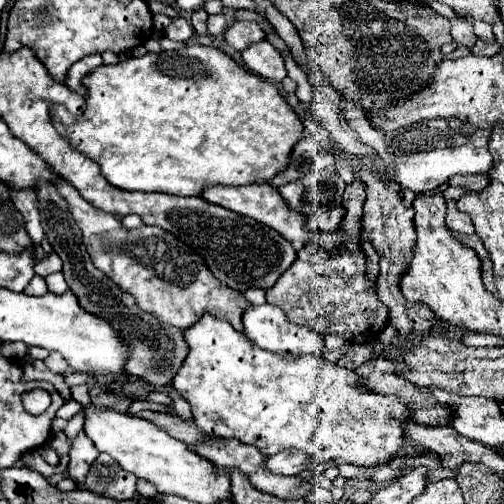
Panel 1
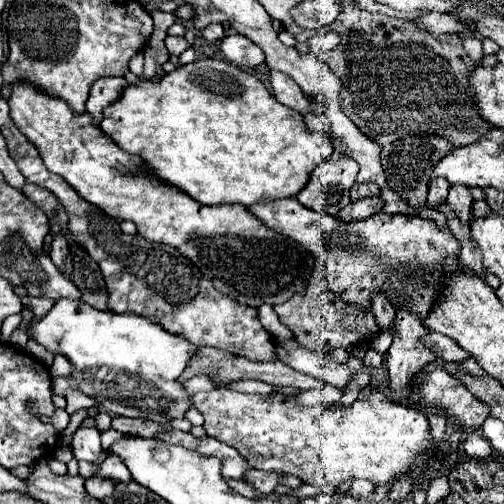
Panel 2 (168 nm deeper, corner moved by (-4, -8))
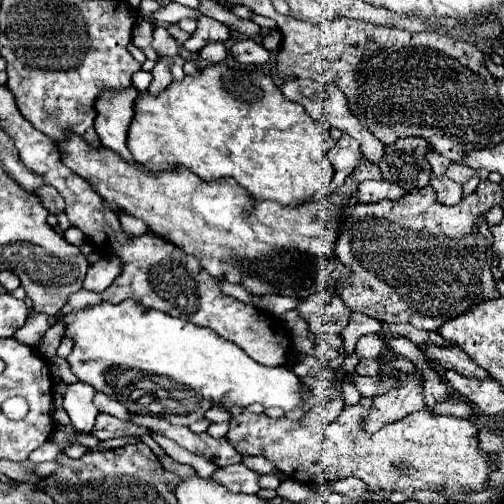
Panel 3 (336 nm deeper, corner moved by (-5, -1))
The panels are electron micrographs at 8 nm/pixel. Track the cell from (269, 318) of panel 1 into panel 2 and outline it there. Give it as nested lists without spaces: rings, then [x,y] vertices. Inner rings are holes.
[[[290,340],[276,344],[276,352],[278,352],[278,360],[282,360],[284,364],[292,366],[298,372],[312,374],[312,376],[324,380],[326,384],[336,386],[342,392],[348,388],[348,384],[354,376],[354,372],[348,366],[338,364],[328,356],[324,358],[316,352],[310,352],[308,348],[302,348],[300,344],[290,342]]]

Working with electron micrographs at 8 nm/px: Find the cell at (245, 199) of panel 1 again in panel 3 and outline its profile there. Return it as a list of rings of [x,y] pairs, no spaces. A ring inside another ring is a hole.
[[[481,181],[479,187],[469,195],[469,197],[463,197],[457,205],[453,207],[445,207],[441,203],[435,201],[435,193],[429,187],[421,189],[421,191],[415,191],[415,193],[409,193],[397,201],[379,201],[379,203],[371,203],[371,205],[345,205],[345,209],[341,211],[341,225],[337,229],[337,241],[335,241],[335,255],[337,255],[337,261],[343,263],[351,273],[347,279],[343,281],[337,281],[335,283],[335,291],[337,295],[345,301],[345,305],[349,305],[353,311],[359,311],[359,313],[365,313],[369,317],[375,317],[379,321],[385,321],[385,323],[411,323],[413,327],[417,329],[425,329],[425,331],[437,331],[439,325],[443,325],[447,319],[453,319],[457,313],[465,313],[467,309],[471,309],[473,305],[485,301],[485,299],[491,299],[491,297],[499,297],[497,289],[495,289],[495,281],[493,281],[493,275],[491,275],[491,269],[489,269],[489,263],[487,263],[487,257],[485,257],[485,251],[479,251],[477,249],[477,243],[475,243],[475,237],[473,237],[473,225],[477,223],[479,215],[485,215],[487,209],[491,209],[493,205],[503,205],[503,193],[501,193],[501,187],[497,183],[491,183],[491,181]]]

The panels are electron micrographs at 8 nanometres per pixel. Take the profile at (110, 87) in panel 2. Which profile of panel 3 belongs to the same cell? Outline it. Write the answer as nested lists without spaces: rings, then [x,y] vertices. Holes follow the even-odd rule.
[[[129,85],[129,89],[103,89],[99,99],[95,101],[95,131],[101,139],[101,145],[117,151],[127,161],[133,161],[125,139],[129,123],[133,119],[133,101],[137,99],[137,95],[139,91]]]

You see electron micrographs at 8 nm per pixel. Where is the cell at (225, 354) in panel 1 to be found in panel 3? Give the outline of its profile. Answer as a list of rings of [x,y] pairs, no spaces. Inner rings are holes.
[[[361,399],[357,405],[343,407],[339,417],[329,423],[329,427],[321,433],[315,433],[307,427],[301,425],[301,421],[293,421],[287,417],[281,419],[271,419],[265,413],[251,413],[247,407],[227,407],[231,413],[229,419],[229,433],[227,439],[235,449],[239,449],[241,455],[263,455],[269,459],[279,471],[285,475],[293,477],[295,481],[301,483],[311,483],[311,481],[337,481],[343,477],[359,477],[367,483],[369,491],[383,491],[383,493],[393,493],[401,491],[405,495],[411,495],[417,489],[447,489],[447,491],[483,491],[489,473],[493,471],[493,459],[487,457],[485,453],[479,451],[479,441],[477,441],[477,425],[467,421],[467,419],[457,419],[457,417],[445,417],[445,415],[433,415],[429,411],[415,411],[403,421],[395,421],[391,425],[383,425],[377,433],[369,435],[363,433],[363,421],[367,419],[367,413],[371,411],[371,399]]]

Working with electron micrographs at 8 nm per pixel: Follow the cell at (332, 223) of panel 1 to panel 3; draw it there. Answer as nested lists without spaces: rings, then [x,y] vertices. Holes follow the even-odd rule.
[[[363,181],[359,183],[357,191],[351,195],[351,203],[379,203],[383,199],[399,199],[405,191],[389,181]]]

